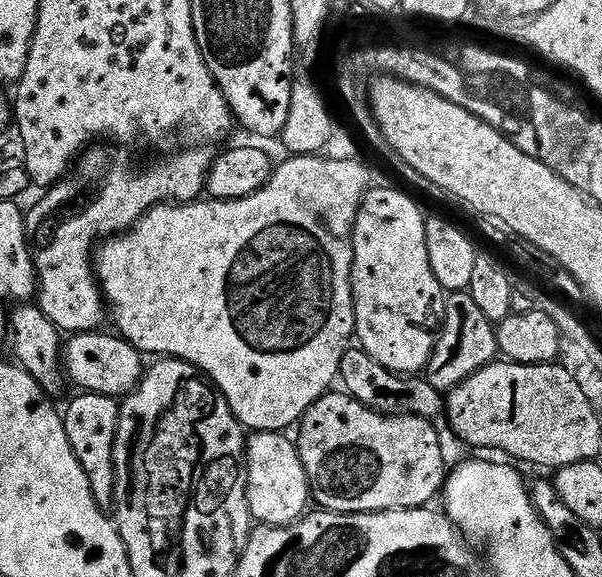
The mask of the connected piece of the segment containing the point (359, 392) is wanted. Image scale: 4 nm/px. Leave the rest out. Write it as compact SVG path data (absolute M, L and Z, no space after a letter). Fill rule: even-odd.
M358 346L348 348L345 358L341 358L339 380L342 391L348 396L387 416L420 416L434 421L435 416L442 417L445 412L444 393L436 390L427 379L415 374L391 372Z

